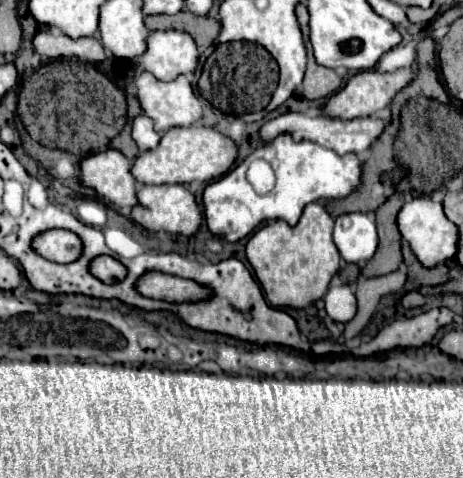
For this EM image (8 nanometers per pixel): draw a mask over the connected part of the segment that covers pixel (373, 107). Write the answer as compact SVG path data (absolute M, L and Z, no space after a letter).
M402 68L402 70L396 70L396 72L390 72L390 74L380 74L376 70L366 70L366 72L358 72L354 74L346 86L336 92L324 106L322 106L322 112L328 116L328 118L340 118L340 120L352 120L352 118L366 118L366 116L372 116L380 110L384 110L390 100L412 80L412 70L410 68Z

